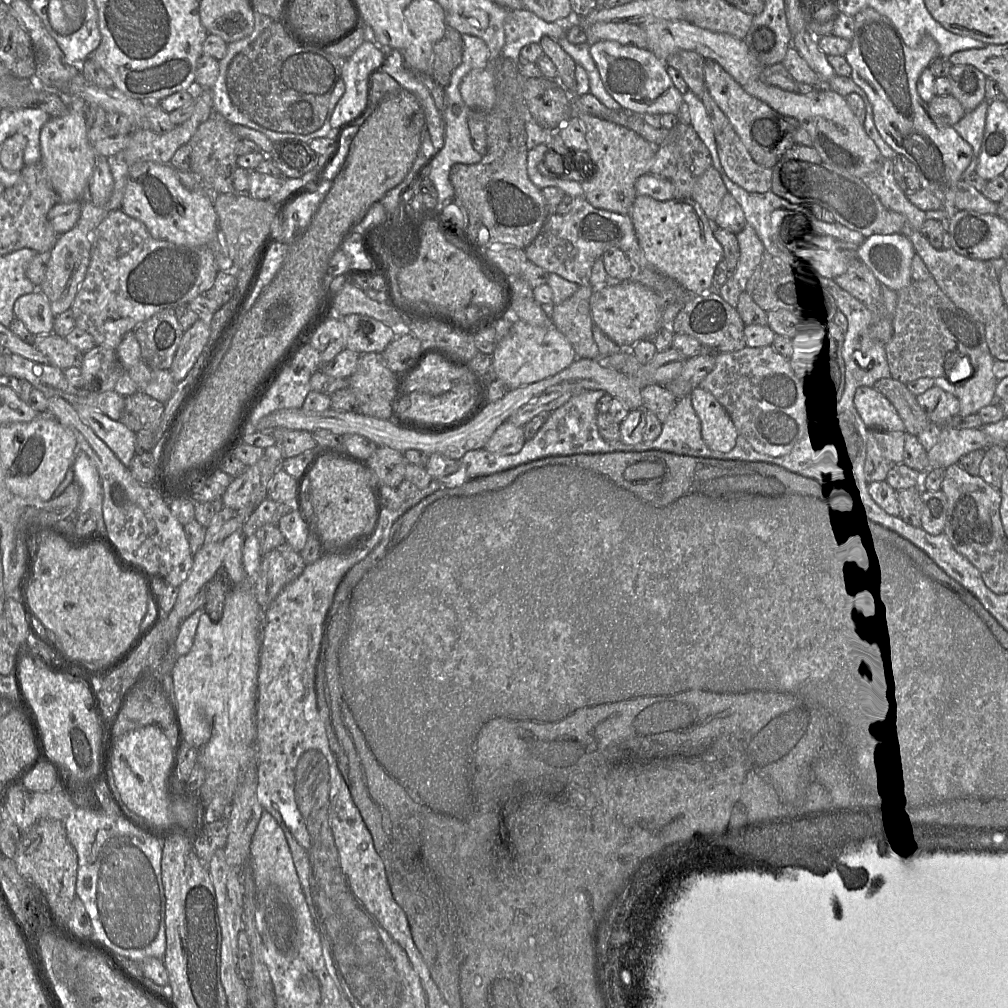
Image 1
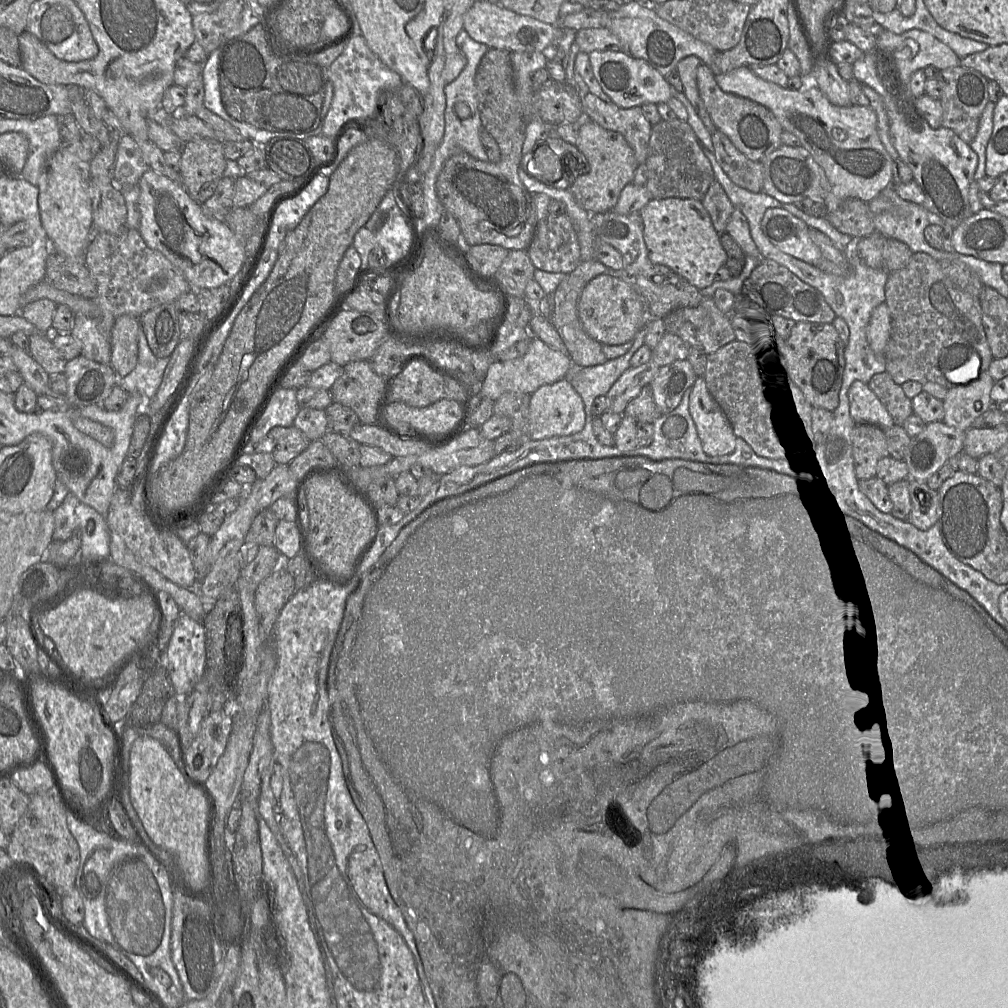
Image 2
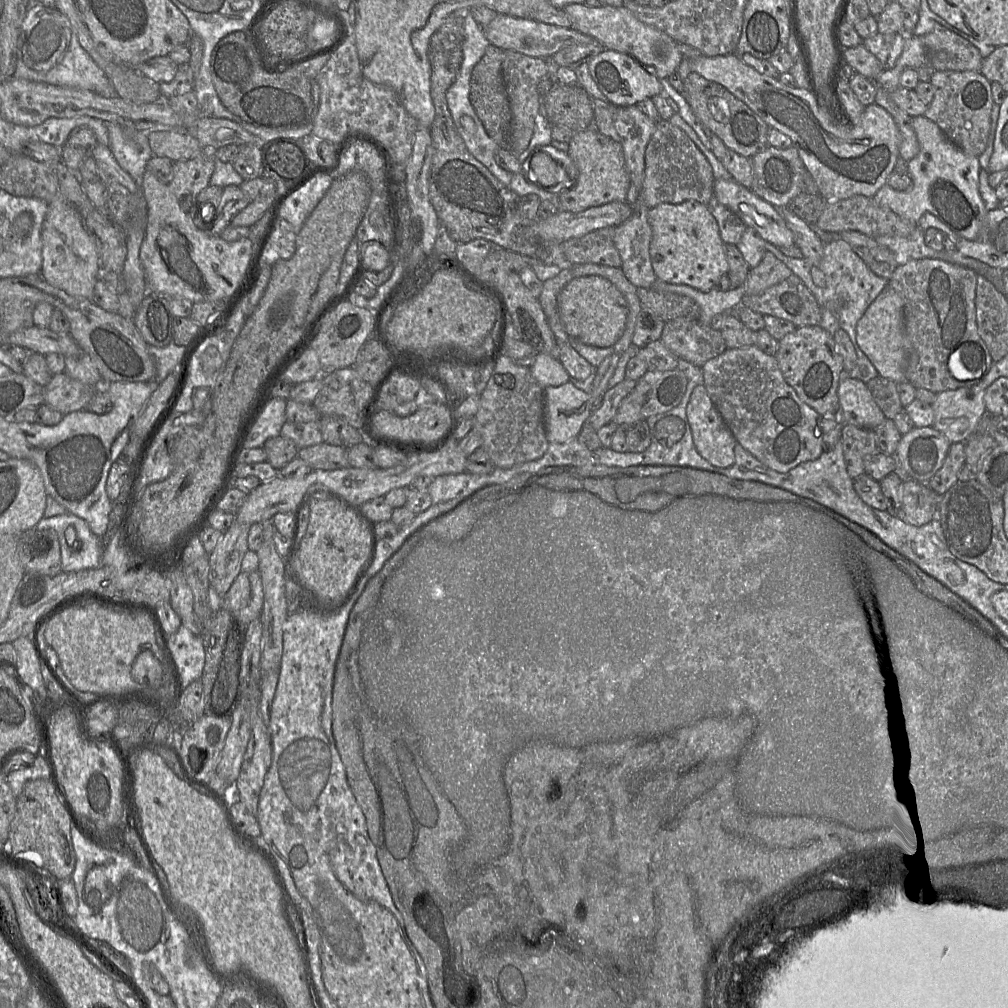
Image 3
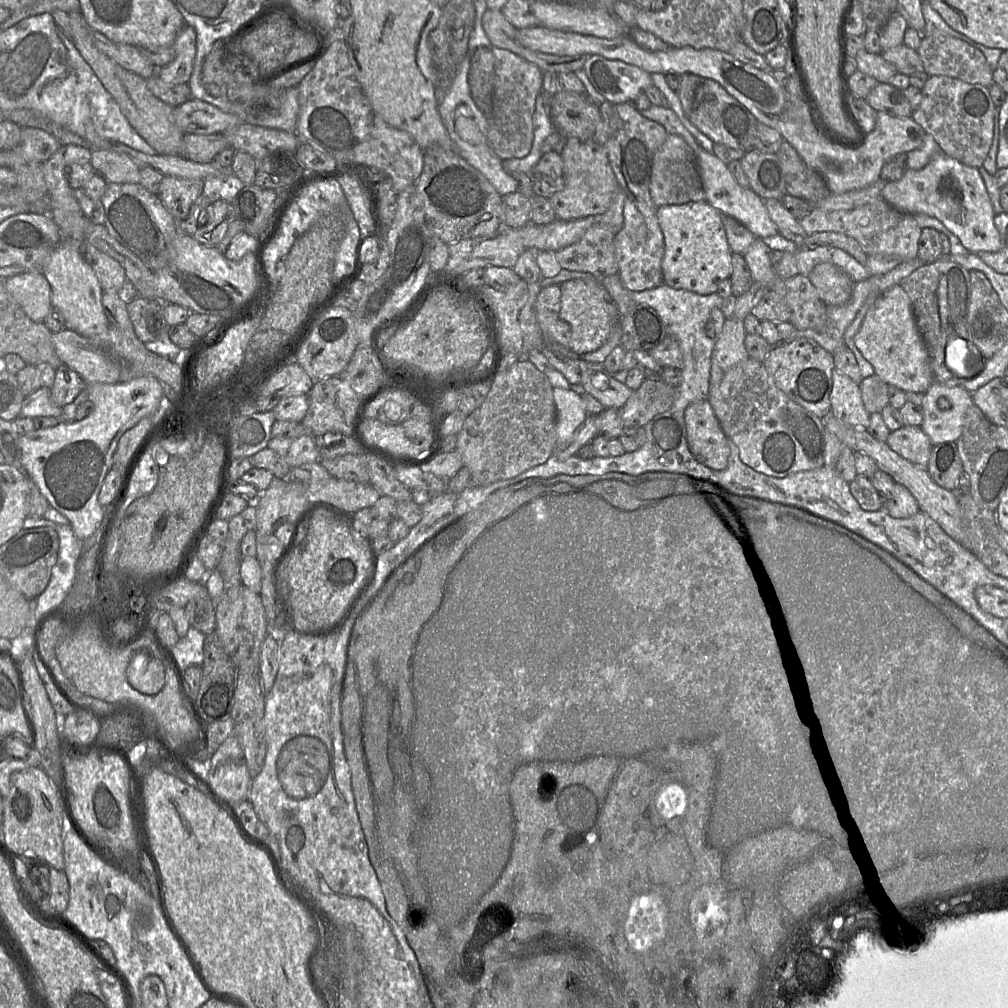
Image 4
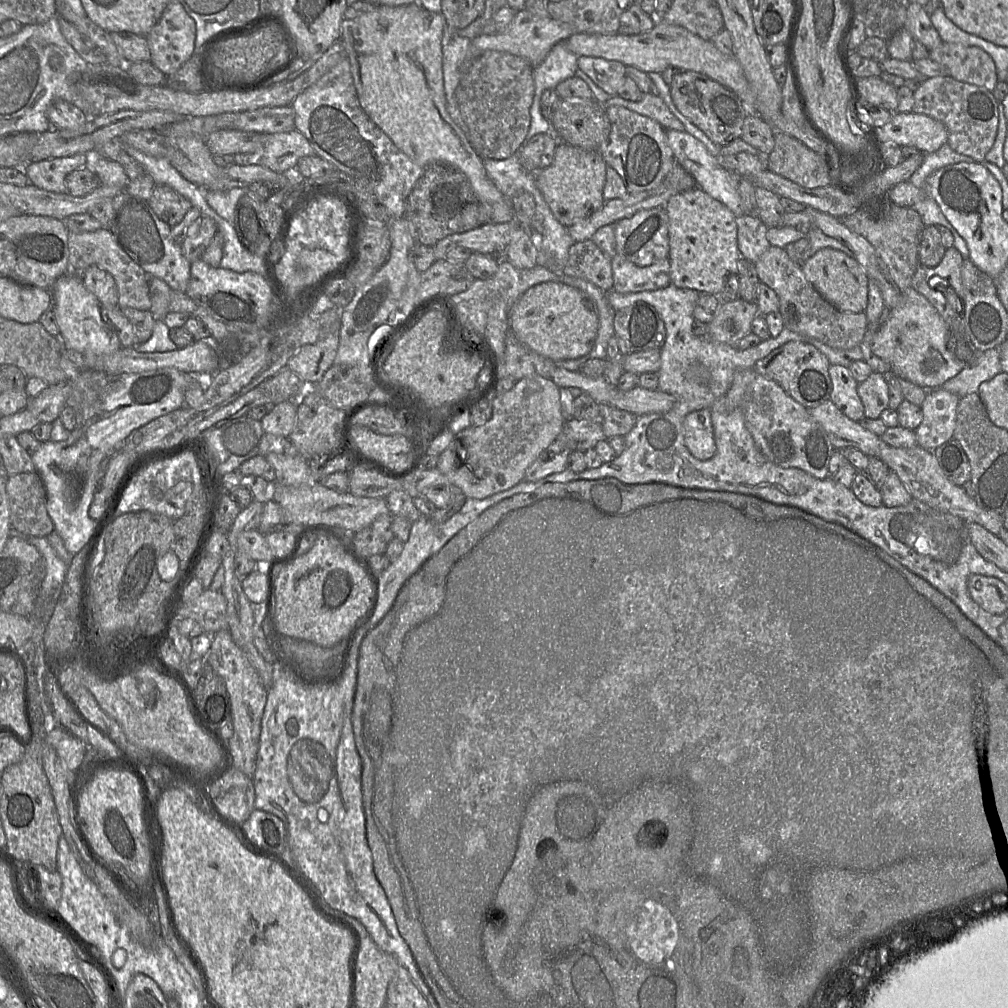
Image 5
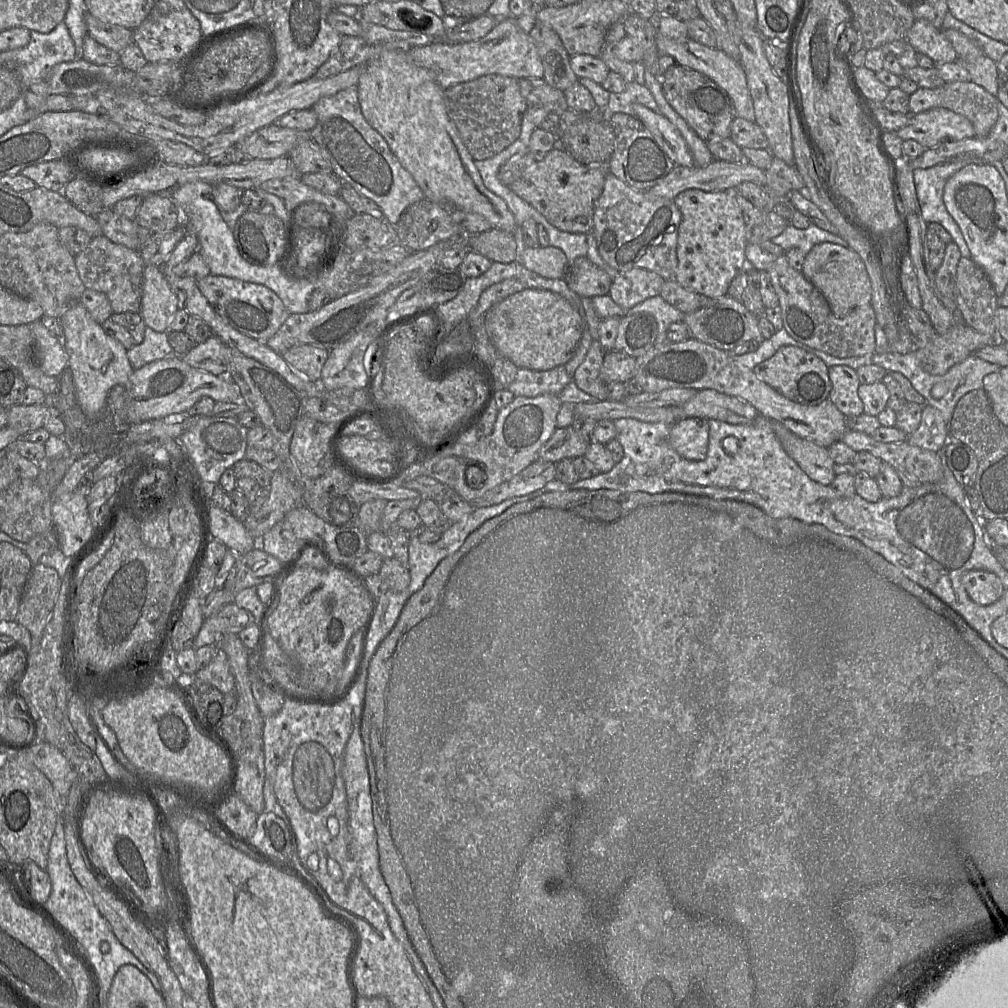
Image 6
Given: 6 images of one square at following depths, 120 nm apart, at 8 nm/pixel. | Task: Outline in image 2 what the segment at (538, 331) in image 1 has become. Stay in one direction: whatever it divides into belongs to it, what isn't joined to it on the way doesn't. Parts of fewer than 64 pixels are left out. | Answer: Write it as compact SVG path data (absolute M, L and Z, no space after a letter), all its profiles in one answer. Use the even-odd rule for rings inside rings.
M532 336L528 350L521 358L506 361L494 360L491 363L484 377L480 393L494 401L507 392L521 392L531 395L543 385L550 385L564 379L571 366L572 360L569 354L556 351L539 338Z

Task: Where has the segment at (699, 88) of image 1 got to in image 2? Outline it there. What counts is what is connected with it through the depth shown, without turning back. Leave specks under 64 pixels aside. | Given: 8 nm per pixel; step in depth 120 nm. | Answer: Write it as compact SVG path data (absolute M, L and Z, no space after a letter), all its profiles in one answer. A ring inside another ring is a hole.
M687 56L680 60L676 70L683 84L683 93L697 112L706 129L712 134L717 129L701 99L697 86L697 69L702 61L697 56Z

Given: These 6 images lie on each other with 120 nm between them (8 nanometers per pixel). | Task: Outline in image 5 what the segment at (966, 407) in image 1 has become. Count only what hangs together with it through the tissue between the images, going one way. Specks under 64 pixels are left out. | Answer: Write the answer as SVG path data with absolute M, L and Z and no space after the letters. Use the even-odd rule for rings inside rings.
M942 388L926 394L921 405L923 420L915 429L917 445L933 451L953 439L959 400L959 396Z

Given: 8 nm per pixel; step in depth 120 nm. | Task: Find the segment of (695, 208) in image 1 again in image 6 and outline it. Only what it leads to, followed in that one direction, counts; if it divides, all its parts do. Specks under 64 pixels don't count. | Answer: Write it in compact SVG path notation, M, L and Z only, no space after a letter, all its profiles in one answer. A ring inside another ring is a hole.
M687 189L674 198L682 214L678 228L677 268L673 279L683 288L704 298L725 296L733 278L748 267L745 248L749 242L751 229L746 227L743 214L733 191L705 192L700 189Z

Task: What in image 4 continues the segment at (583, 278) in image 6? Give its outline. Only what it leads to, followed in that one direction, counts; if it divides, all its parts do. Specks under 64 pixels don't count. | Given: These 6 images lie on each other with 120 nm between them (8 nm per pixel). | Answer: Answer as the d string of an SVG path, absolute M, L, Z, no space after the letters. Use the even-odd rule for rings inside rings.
M594 224L576 243L556 251L556 259L563 269L588 272L594 277L618 274L619 267L615 258L614 240L617 231L608 229L604 224Z

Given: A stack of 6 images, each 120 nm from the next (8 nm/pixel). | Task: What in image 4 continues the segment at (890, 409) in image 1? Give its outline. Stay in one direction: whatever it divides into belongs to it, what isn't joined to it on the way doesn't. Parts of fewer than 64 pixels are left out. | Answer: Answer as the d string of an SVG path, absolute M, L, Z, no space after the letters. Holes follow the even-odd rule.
M836 368L832 373L831 413L841 421L867 429L871 414L865 409L860 386Z

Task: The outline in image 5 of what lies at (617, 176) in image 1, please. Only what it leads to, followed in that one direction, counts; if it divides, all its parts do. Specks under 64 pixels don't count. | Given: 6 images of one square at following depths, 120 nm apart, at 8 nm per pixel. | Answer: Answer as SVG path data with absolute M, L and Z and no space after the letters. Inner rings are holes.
M566 143L557 146L550 166L536 172L536 186L560 224L569 227L603 206L607 166L598 150L584 150Z

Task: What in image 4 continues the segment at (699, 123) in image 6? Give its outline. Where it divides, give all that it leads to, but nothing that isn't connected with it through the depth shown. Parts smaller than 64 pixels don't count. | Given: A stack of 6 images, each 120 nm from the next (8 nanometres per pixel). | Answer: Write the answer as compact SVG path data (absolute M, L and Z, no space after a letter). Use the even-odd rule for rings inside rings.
M685 73L681 75L677 94L689 121L714 143L746 152L753 149L753 138L758 120L718 82L692 73Z

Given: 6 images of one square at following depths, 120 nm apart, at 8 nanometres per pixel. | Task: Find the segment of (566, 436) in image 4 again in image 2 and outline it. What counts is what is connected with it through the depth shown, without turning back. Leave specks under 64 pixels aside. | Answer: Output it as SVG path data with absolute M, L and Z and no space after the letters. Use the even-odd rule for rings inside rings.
M566 379L543 385L530 396L528 430L531 440L575 434L584 428L585 422L586 415L582 398Z

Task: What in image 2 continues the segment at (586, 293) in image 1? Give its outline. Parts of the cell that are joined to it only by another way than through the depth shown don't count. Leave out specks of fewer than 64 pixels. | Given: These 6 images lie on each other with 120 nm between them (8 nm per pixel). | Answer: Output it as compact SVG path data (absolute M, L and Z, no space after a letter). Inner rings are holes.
M598 260L582 261L575 270L566 274L565 278L558 285L557 289L551 296L551 314L549 320L558 332L568 354L572 360L572 364L580 367L591 367L603 364L607 361L602 351L602 344L590 337L584 330L578 315L578 300L582 290L589 281L598 275L609 275L624 281L630 281L629 275L622 270L613 270L603 265Z

